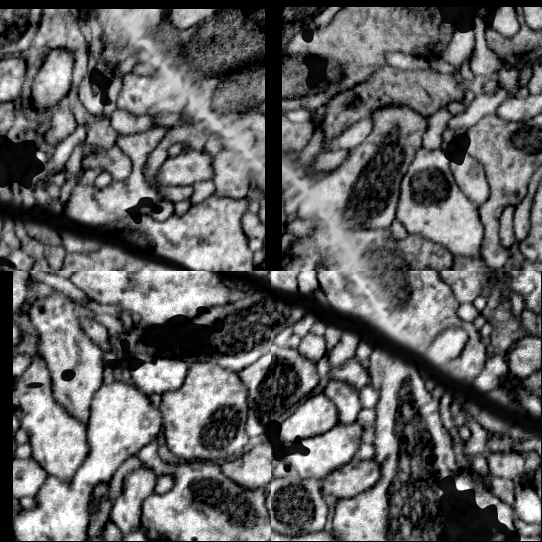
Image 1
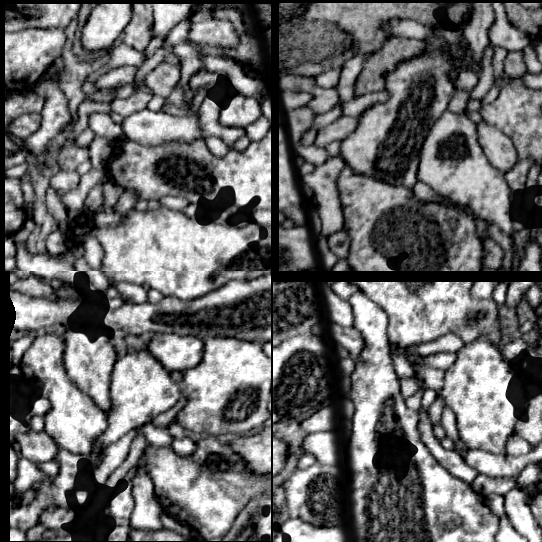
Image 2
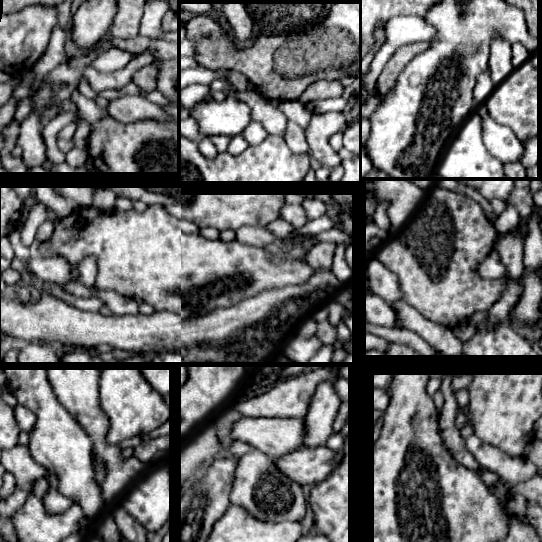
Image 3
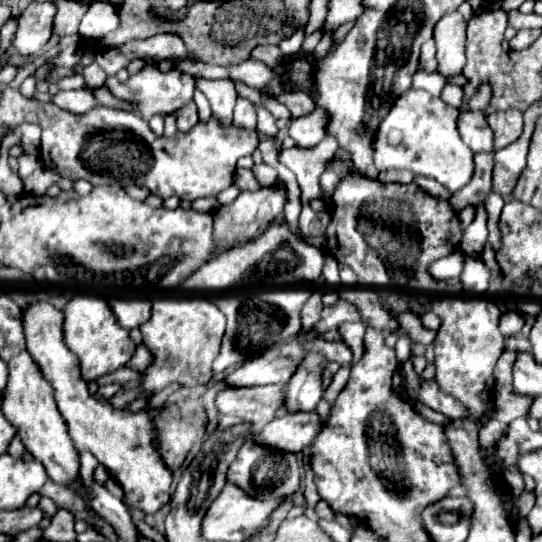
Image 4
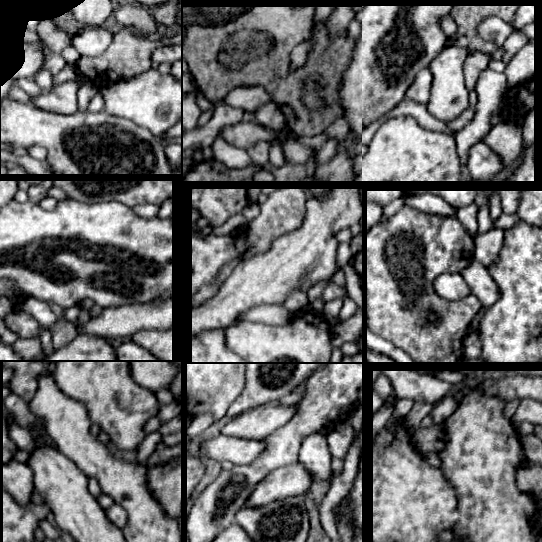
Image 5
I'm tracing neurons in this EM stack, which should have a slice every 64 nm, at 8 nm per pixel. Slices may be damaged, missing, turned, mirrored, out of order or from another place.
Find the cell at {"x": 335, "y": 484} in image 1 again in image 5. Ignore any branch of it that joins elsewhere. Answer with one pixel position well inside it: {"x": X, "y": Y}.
{"x": 295, "y": 480}

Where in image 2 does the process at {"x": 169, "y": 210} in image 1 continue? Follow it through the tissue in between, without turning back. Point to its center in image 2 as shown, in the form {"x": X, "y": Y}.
{"x": 217, "y": 147}

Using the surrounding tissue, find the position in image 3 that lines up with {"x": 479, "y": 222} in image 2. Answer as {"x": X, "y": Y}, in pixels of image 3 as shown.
{"x": 485, "y": 206}

